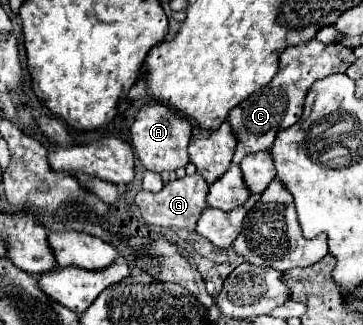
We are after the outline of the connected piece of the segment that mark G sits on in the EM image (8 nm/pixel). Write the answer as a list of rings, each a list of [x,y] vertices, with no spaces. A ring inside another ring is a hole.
[[[193,174],[193,176],[185,176],[181,180],[171,180],[163,186],[161,192],[137,192],[135,196],[135,204],[143,216],[143,220],[147,224],[155,226],[169,226],[169,228],[185,228],[185,230],[195,230],[195,222],[199,218],[199,214],[207,208],[207,202],[205,202],[205,196],[207,196],[207,182],[199,176],[199,174]]]

